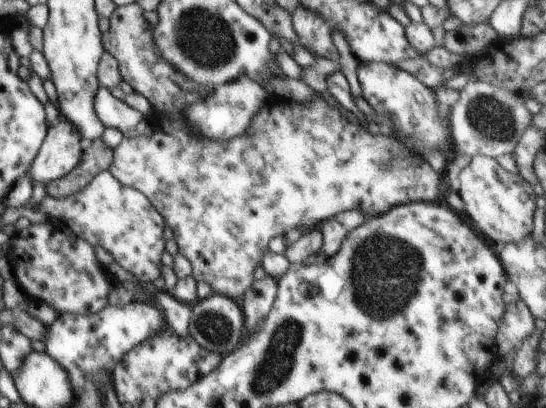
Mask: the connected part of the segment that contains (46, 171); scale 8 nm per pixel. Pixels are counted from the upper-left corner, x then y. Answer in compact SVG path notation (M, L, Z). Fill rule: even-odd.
M59 114L59 122L55 126L49 126L40 146L37 156L30 166L30 172L33 184L42 182L43 184L63 178L72 168L75 168L81 160L84 150L82 148L82 136L79 129L65 116Z

